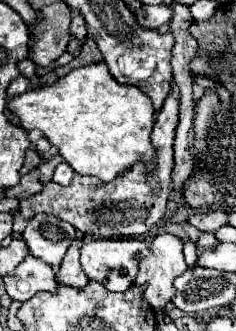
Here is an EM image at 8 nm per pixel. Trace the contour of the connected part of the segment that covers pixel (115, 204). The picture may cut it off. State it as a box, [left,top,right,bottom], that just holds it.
[20,82,180,238]

